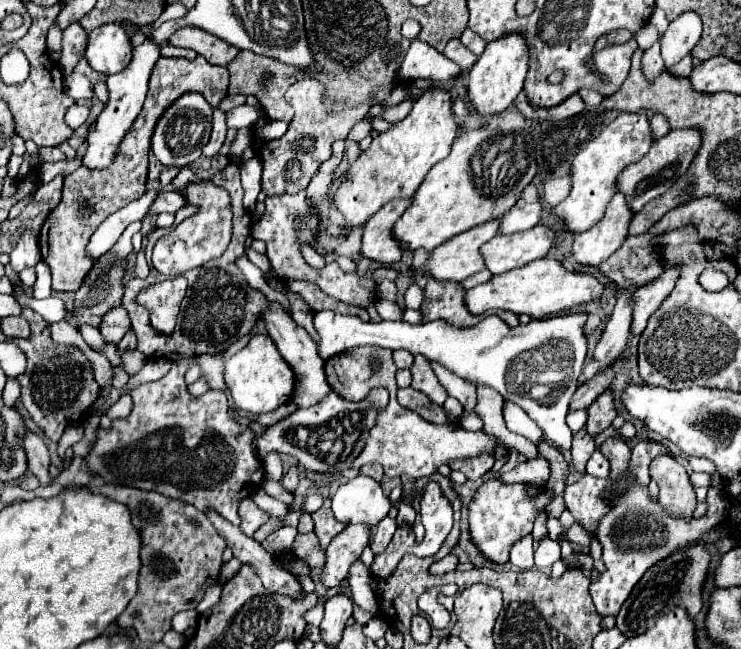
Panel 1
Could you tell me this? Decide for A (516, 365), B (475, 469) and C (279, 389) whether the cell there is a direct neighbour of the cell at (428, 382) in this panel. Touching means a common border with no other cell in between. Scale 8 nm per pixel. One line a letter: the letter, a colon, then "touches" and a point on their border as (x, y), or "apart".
A: touches (423, 356)
B: apart
C: apart

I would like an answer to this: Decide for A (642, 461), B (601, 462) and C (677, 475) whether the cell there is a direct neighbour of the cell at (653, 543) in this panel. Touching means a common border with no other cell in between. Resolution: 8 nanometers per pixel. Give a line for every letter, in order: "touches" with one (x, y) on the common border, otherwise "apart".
A: touches (633, 474)
B: touches (607, 460)
C: touches (670, 514)

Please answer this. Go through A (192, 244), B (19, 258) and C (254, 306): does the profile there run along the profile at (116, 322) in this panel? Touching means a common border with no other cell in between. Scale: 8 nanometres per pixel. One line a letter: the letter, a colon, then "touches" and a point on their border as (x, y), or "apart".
A: apart
B: apart
C: touches (128, 315)

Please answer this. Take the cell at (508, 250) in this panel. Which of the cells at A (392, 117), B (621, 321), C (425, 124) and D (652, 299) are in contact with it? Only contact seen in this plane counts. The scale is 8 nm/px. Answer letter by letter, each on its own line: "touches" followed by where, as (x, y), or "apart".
A: apart
B: apart
C: apart
D: apart

